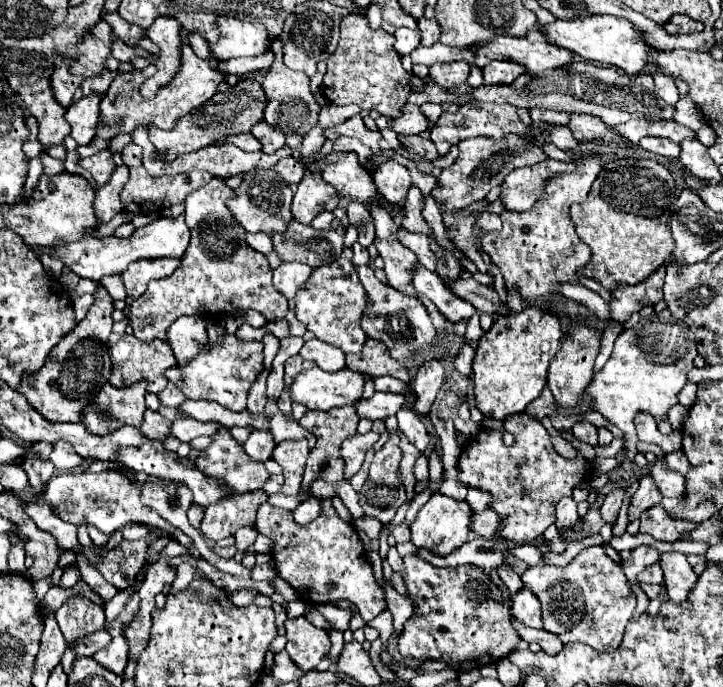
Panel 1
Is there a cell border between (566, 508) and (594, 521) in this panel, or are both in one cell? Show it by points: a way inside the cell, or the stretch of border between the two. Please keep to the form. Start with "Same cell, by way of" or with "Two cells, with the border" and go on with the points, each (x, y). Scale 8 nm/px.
Two cells, with the border (562, 534), (567, 533), (567, 531), (570, 531), (571, 529), (574, 529), (574, 526), (578, 524), (578, 520), (581, 520)

